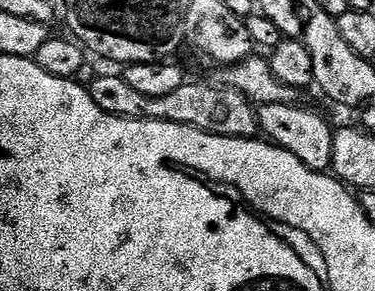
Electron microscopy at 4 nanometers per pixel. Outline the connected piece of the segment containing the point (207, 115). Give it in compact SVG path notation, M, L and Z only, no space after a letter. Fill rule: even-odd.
M124 76L97 77L93 85L88 86L91 99L105 113L116 117L128 117L134 121L170 121L176 125L188 125L190 129L201 129L205 133L214 133L220 137L256 138L259 133L257 112L252 101L248 101L238 89L230 89L224 84L193 85L186 83L174 91L172 95L163 95L159 99L151 99L147 95L139 95L139 91L125 82Z

